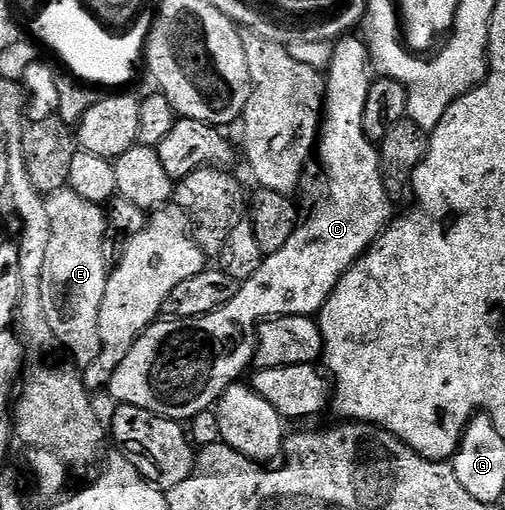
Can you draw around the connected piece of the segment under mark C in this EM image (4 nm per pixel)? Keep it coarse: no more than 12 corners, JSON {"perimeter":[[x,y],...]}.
{"perimeter":[[367,41],[326,70],[328,194],[205,317],[157,320],[106,393],[191,422],[253,364],[312,317],[393,220],[362,127]]}

